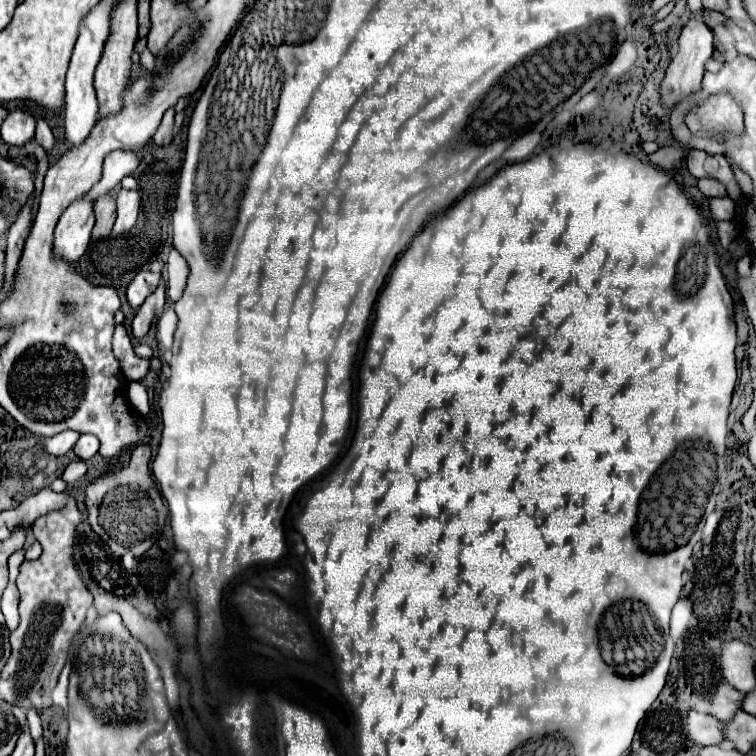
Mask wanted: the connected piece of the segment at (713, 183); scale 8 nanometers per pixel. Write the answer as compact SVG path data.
M699 178L697 180L697 188L705 194L705 196L727 196L725 186L719 180L713 178Z

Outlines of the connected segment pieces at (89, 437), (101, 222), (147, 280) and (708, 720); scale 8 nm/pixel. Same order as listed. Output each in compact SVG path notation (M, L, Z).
M81 434L73 450L81 460L89 460L99 452L99 440L93 434Z
M105 196L105 198L97 200L93 206L93 212L95 212L95 228L91 232L91 238L93 240L107 238L115 224L115 198Z
M147 270L137 272L137 276L133 278L133 282L127 288L127 300L129 300L131 308L139 308L145 302L145 298L157 288L159 280L161 280L161 274L147 272Z
M691 710L683 720L683 728L687 732L687 738L695 740L701 746L723 744L725 742L723 726L725 726L723 720L717 720L709 714L701 714L695 710Z

